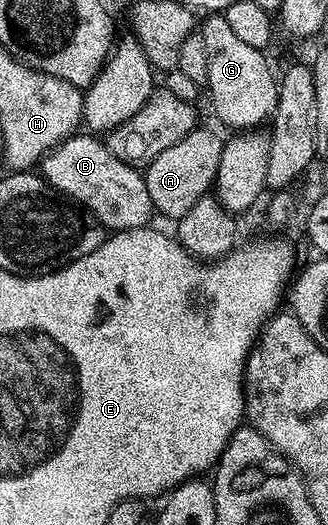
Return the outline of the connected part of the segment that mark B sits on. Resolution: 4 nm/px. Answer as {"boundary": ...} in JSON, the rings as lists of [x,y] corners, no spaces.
{"boundary":[[[78,133],[67,139],[42,160],[41,178],[55,192],[63,191],[64,194],[71,195],[75,204],[85,208],[103,228],[111,232],[134,231],[137,227],[147,226],[151,222],[149,219],[155,218],[156,212],[152,197],[148,197],[143,172],[117,159],[101,138],[90,133],[82,134]]]}

